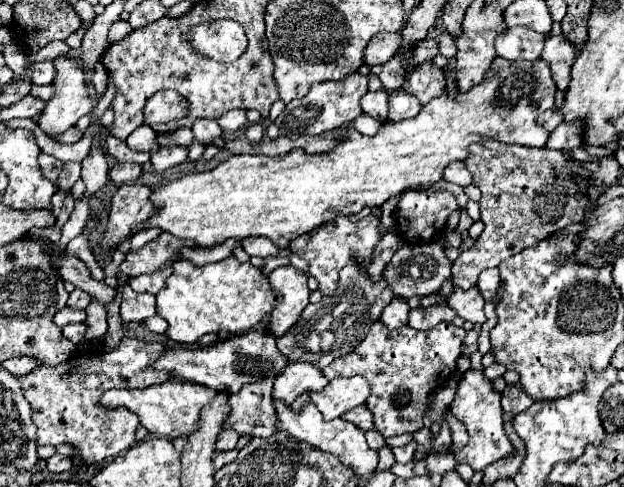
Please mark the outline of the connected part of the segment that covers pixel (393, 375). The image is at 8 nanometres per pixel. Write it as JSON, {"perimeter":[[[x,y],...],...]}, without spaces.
{"perimeter":[[[375,322],[367,332],[365,340],[351,352],[333,360],[323,368],[327,378],[361,375],[371,386],[371,396],[365,406],[373,412],[375,430],[385,438],[399,436],[405,432],[417,432],[423,426],[423,416],[427,410],[427,400],[443,382],[455,372],[455,362],[461,354],[461,344],[465,338],[465,328],[449,324],[437,324],[431,330],[415,330],[403,326],[399,330],[389,330],[381,322]]]}

